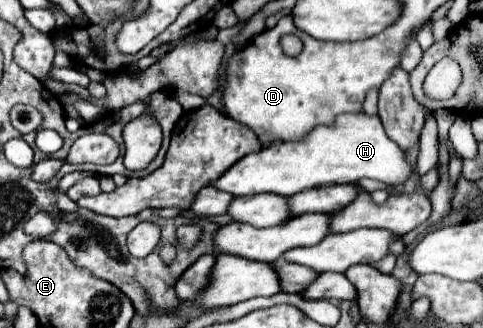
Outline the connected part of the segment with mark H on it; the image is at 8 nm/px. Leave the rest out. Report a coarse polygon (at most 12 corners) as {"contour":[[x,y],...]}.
{"contour":[[341,113],[245,155],[211,183],[295,195],[413,173],[379,115]]}

